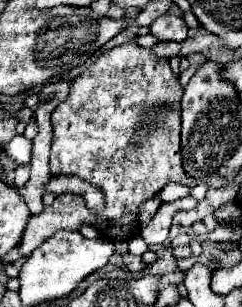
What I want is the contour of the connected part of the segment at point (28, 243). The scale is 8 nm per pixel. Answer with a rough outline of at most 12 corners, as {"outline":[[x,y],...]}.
{"outline":[[136,39],[70,83],[52,113],[52,175],[104,193],[64,193],[32,215],[28,257],[82,223],[134,235],[182,171],[182,87]]}

